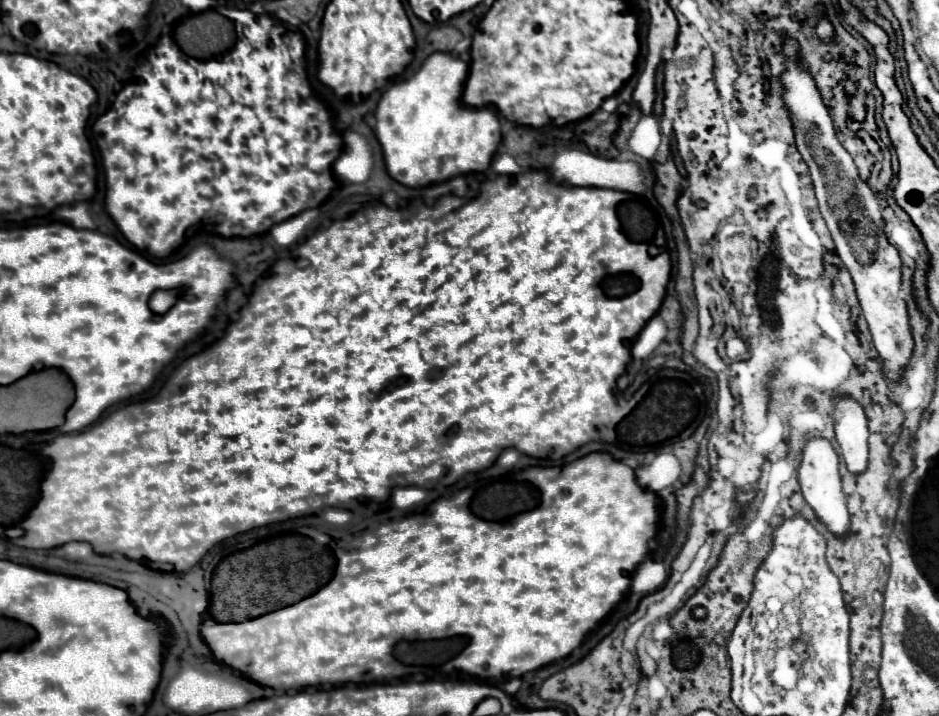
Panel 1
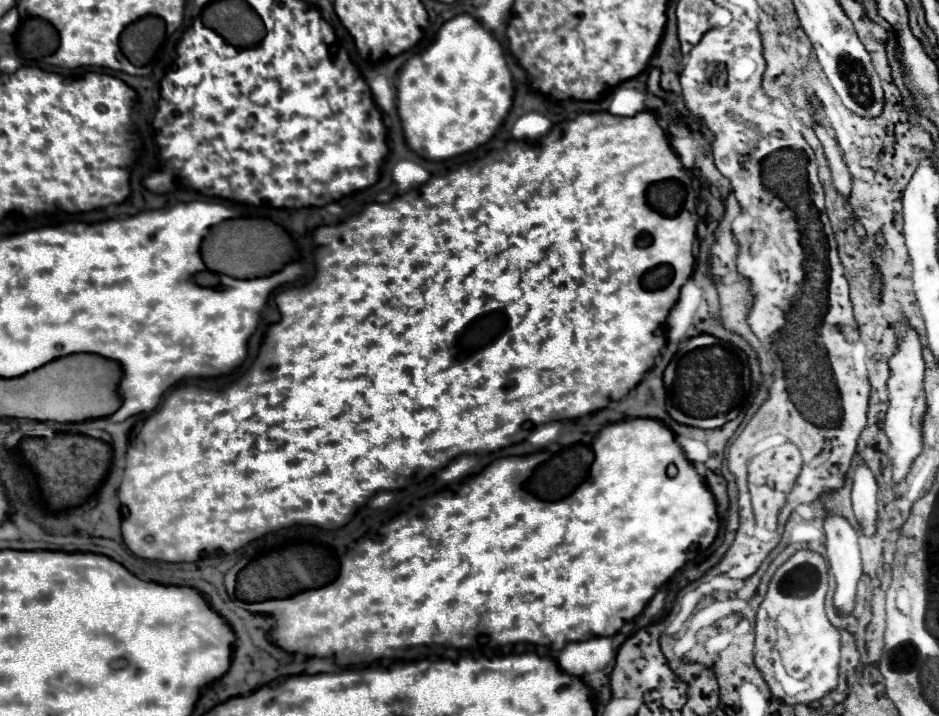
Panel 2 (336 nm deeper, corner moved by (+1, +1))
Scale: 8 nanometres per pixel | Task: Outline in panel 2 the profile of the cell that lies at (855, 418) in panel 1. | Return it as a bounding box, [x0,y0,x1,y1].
[852,466,878,536]

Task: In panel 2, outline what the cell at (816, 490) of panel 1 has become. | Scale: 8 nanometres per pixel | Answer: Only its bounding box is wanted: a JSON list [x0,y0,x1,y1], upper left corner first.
[824,516,862,614]

